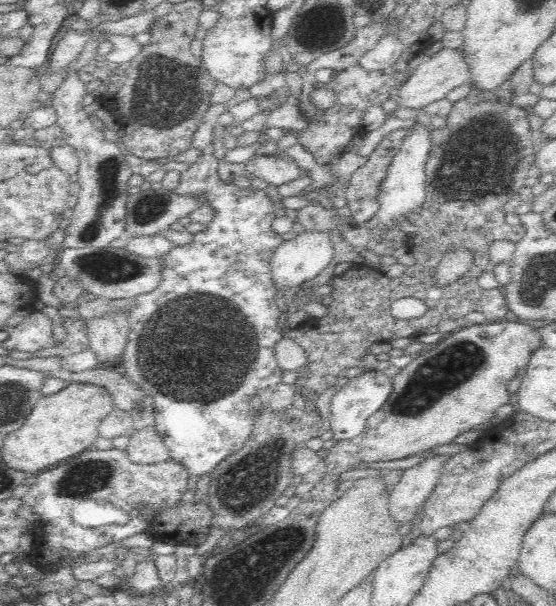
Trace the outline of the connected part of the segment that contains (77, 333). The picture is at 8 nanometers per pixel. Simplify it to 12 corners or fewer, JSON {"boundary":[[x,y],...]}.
{"boundary":[[65,318],[63,343],[35,352],[34,357],[63,358],[90,349],[87,324]]}

